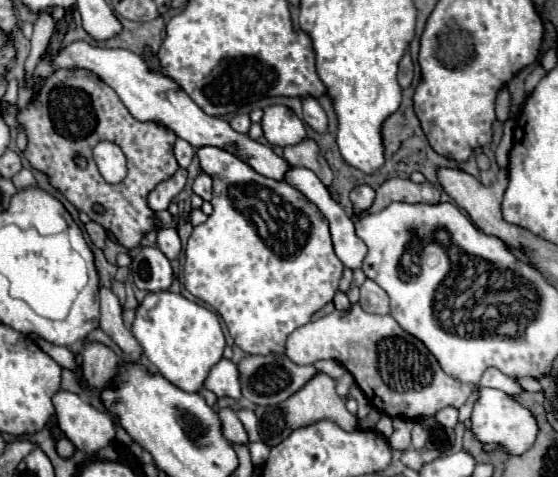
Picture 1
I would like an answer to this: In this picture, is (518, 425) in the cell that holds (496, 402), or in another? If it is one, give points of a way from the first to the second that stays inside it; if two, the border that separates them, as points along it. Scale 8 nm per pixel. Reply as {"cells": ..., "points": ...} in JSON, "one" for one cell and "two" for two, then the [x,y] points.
{"cells":"one","points":[[509,421]]}

